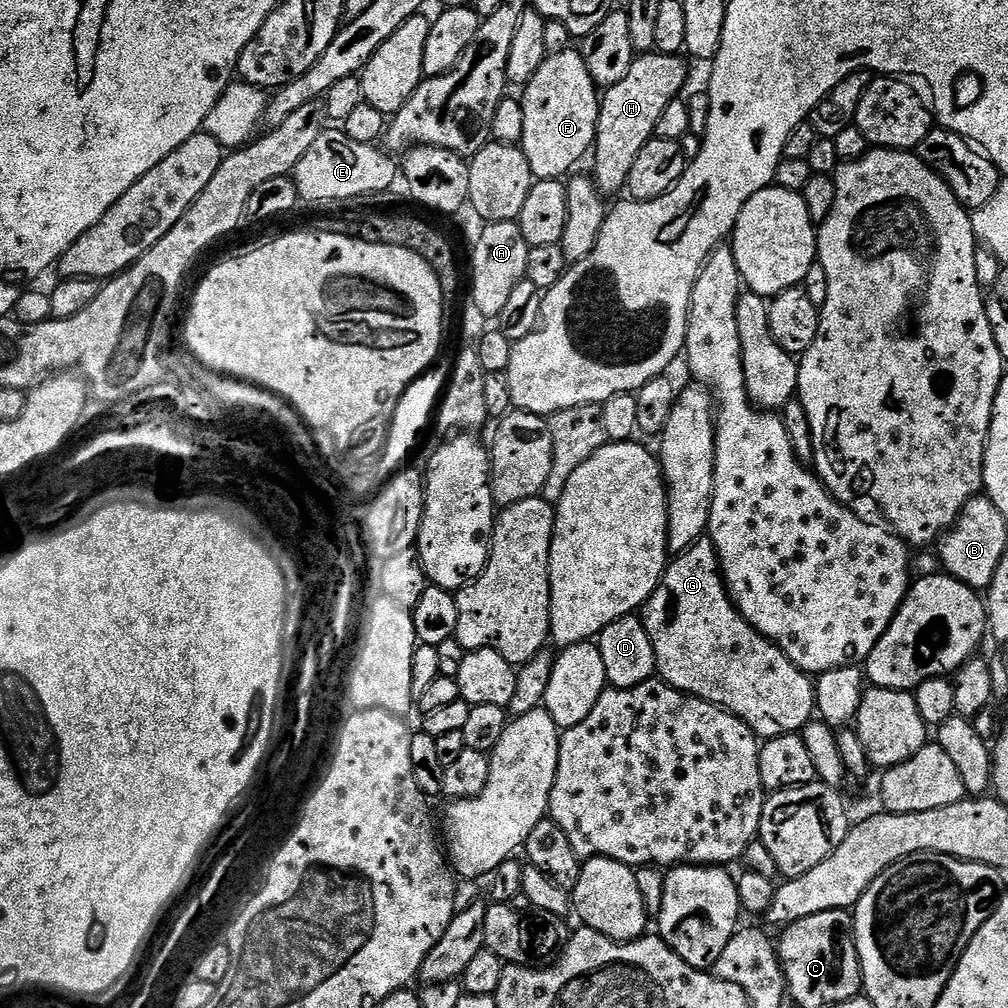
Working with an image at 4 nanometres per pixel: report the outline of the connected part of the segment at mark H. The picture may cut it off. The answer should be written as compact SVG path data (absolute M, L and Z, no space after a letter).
M658 51L637 55L626 78L603 93L594 145L596 161L590 169L601 193L625 191L630 166L634 166L638 150L655 137L662 110L681 95L680 91L688 80L688 68L680 59L679 55L667 56L665 52Z

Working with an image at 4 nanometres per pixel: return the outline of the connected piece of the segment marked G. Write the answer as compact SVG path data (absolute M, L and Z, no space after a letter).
M701 538L686 551L679 553L664 570L660 584L644 603L642 619L646 634L654 646L656 671L659 679L685 692L697 696L699 700L709 700L712 704L734 714L746 726L750 726L757 738L772 740L775 736L799 733L816 712L816 689L809 673L802 671L786 654L767 640L762 633L736 608L724 587L724 577L720 574L720 561L711 540Z

